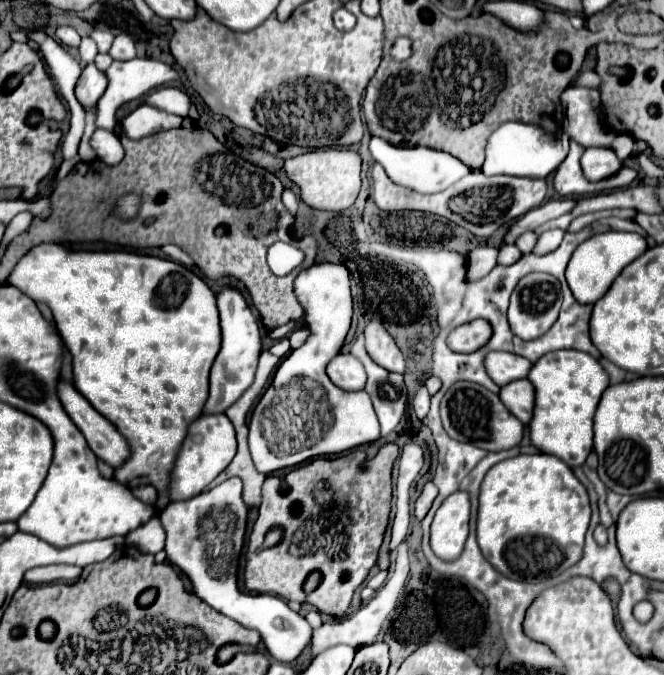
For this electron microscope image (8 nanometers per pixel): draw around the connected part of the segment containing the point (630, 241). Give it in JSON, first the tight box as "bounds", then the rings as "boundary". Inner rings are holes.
{"bounds":[566,232,648,304],"boundary":[[[602,232],[594,234],[586,242],[582,242],[576,252],[572,254],[568,268],[566,268],[566,280],[568,286],[574,294],[574,298],[580,304],[594,304],[598,298],[604,296],[604,292],[610,288],[614,278],[622,272],[624,266],[628,266],[632,260],[642,256],[648,250],[646,238],[640,234],[630,234],[630,232]]]}

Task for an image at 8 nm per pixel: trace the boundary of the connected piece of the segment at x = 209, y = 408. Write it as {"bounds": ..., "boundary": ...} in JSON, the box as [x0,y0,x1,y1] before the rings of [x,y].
{"bounds":[204,288,262,412],"boundary":[[[224,288],[218,294],[218,310],[222,328],[222,348],[210,372],[210,398],[204,406],[204,412],[224,412],[232,402],[236,402],[242,396],[242,392],[254,382],[258,356],[262,352],[258,322],[238,290]]]}

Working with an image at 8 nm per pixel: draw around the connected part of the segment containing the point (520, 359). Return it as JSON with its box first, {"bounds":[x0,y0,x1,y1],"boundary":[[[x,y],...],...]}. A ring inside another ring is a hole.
{"bounds":[484,352,532,386],"boundary":[[[490,352],[486,354],[484,366],[488,370],[488,376],[498,384],[504,386],[512,380],[520,380],[528,376],[528,370],[532,368],[532,362],[524,356],[512,354],[512,352]]]}

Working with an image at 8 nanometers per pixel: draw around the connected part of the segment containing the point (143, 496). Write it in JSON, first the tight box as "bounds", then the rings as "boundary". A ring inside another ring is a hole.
{"bounds":[132,486,158,504],"boundary":[[[138,486],[138,488],[132,488],[132,492],[136,494],[136,498],[140,498],[146,504],[154,504],[156,502],[156,494],[158,494],[154,486]]]}

